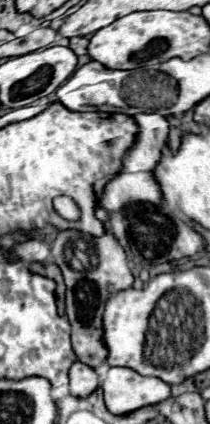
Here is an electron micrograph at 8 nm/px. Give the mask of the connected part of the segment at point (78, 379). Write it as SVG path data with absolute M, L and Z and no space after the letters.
M76 361L70 367L70 395L88 397L98 387L98 375L88 365Z

